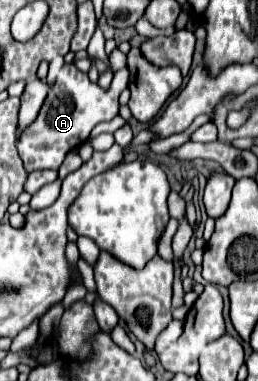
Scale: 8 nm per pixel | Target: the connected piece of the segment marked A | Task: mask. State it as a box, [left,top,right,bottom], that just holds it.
[17,64,129,170]

